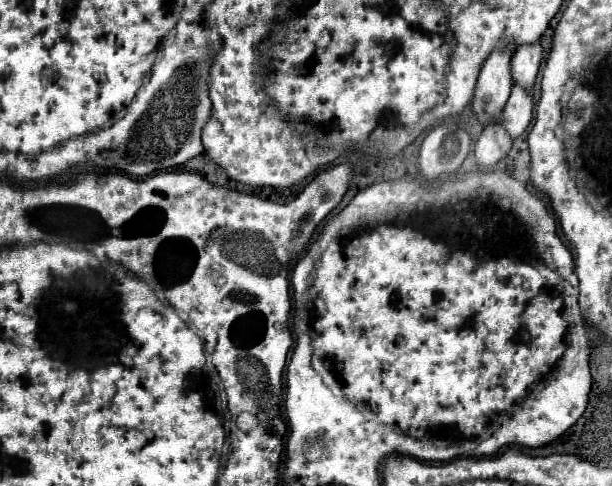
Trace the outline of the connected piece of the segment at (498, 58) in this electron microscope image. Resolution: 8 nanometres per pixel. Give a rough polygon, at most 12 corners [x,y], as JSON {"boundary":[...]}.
{"boundary":[[511,46],[493,50],[475,86],[473,110],[499,120],[511,94]]}

